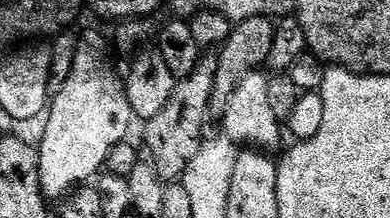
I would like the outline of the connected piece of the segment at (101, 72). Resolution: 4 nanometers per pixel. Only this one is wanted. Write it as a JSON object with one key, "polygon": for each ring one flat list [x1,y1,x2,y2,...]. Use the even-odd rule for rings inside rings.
{"polygon":[[91,28,88,32,78,33,77,54,73,54,73,70,69,73,65,86,61,86,61,94,57,94,50,101,46,120,47,125,43,128,43,141,37,144,39,184,48,201,59,202,72,190,86,185,88,181,98,177,104,171,109,158,109,150,113,150,113,146,124,143,128,139,127,131,130,130,131,124,133,125,131,107,127,101,127,89,120,73,119,76,115,73,110,46,97,29]]}

